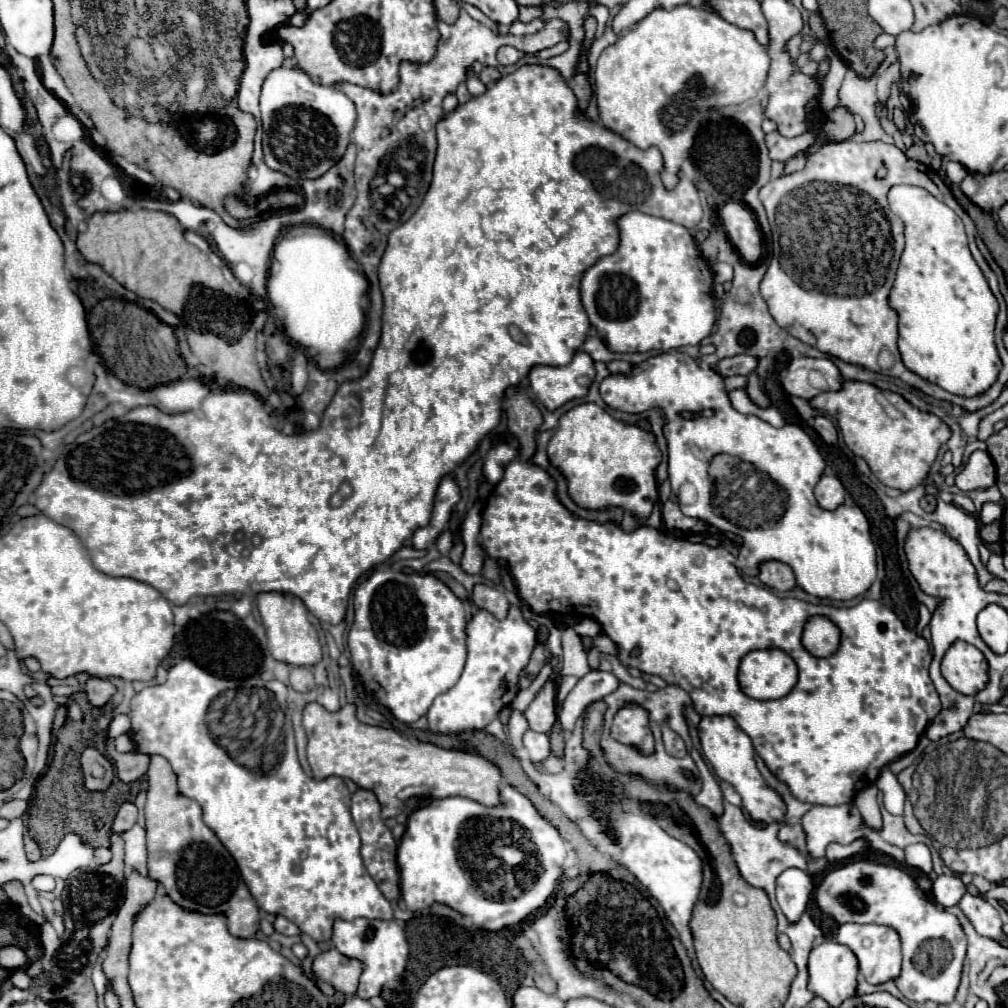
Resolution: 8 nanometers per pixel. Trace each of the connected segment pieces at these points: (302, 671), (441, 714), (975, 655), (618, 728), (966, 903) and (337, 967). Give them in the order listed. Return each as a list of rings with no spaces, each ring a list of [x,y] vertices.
[[[293,667],[291,669],[291,687],[295,691],[309,691],[315,687],[315,677],[309,667]]]
[[[517,605],[509,607],[509,613],[505,619],[497,619],[489,611],[477,611],[473,615],[473,619],[467,621],[465,631],[467,631],[469,655],[467,655],[463,675],[455,687],[441,693],[433,701],[433,705],[427,713],[429,729],[435,733],[459,733],[459,731],[467,731],[467,729],[485,729],[491,723],[491,719],[495,719],[499,715],[499,711],[505,709],[507,705],[511,705],[511,701],[515,699],[515,695],[519,691],[519,675],[525,669],[533,647],[537,645],[537,631],[527,623],[527,619],[521,613],[521,607],[517,607]]]
[[[955,641],[943,657],[943,677],[963,695],[977,693],[987,683],[983,653],[969,643]]]
[[[633,705],[617,711],[611,727],[613,739],[627,745],[637,745],[643,753],[653,751],[653,735],[647,727],[647,711]]]
[[[967,893],[959,901],[959,907],[967,915],[967,919],[971,921],[971,925],[975,927],[979,935],[1001,941],[1001,935],[1003,935],[1001,917],[993,905],[989,905],[983,897],[973,897]]]
[[[337,949],[323,951],[313,963],[313,971],[321,979],[333,983],[333,987],[347,997],[353,997],[357,993],[357,983],[363,969],[365,967],[361,967],[357,959],[345,959],[345,955],[341,955]]]

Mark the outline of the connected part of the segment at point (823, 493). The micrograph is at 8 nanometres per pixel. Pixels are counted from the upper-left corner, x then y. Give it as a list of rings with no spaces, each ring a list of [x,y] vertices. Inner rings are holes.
[[[821,475],[815,485],[815,499],[823,509],[835,509],[845,501],[845,489],[835,475]]]

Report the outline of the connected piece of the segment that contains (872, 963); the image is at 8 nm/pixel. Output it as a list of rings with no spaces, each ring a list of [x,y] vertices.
[[[845,923],[839,927],[835,941],[847,945],[857,955],[859,969],[869,983],[879,985],[879,983],[885,983],[889,979],[899,977],[899,973],[901,973],[901,943],[899,943],[899,935],[895,929],[883,927],[883,925]]]

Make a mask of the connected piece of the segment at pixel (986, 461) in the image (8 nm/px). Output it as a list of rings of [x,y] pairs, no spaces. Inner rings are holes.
[[[975,451],[971,453],[965,467],[957,473],[955,485],[959,489],[985,489],[995,483],[995,467],[993,459],[987,451]]]

